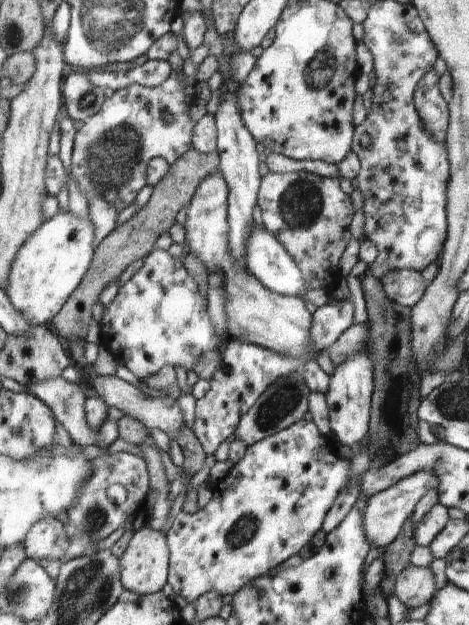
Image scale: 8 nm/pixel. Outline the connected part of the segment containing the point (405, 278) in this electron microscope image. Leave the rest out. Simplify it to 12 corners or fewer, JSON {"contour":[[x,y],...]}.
{"contour":[[389,270],[385,294],[398,305],[415,306],[428,282],[420,272]]}

